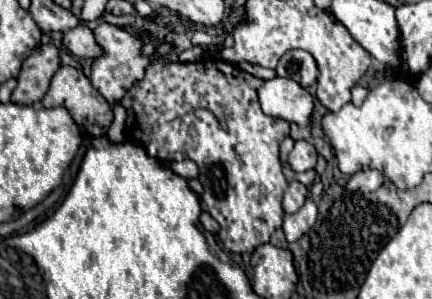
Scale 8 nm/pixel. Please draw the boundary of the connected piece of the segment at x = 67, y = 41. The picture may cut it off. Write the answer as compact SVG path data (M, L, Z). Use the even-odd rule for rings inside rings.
M79 23L75 29L65 33L63 45L75 57L81 57L81 59L95 59L99 57L99 53L103 53L103 49L99 49L99 43L93 37L93 31L83 23Z

